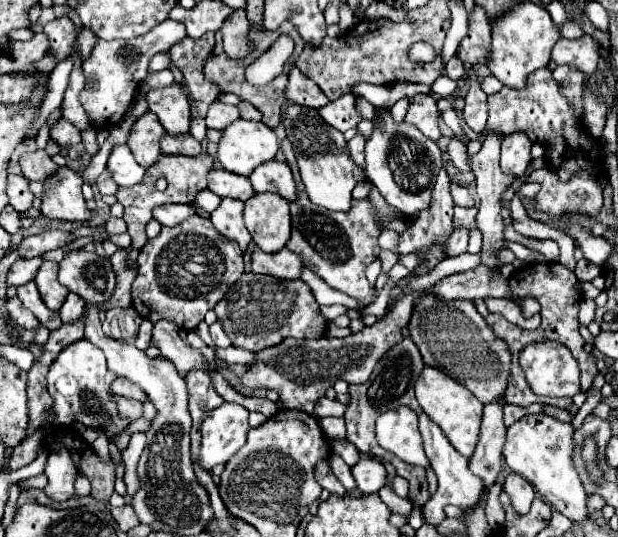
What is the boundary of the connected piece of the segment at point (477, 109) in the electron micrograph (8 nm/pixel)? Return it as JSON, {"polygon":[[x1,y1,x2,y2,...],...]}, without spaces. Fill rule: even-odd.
{"polygon":[[465,63,465,69,467,69,467,75,471,77,471,85,467,91,467,105,463,109,463,119,471,131,481,133,487,123,487,95,481,91,479,81,475,79,475,73,469,63]]}

